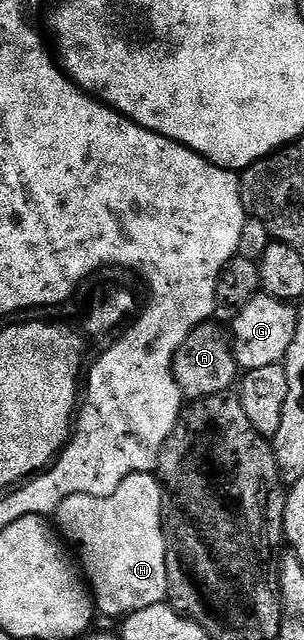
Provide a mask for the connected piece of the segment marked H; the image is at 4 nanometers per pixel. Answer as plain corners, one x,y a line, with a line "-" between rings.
153,472
123,478
115,494
63,498
55,513
55,528
75,553
100,615
124,618
168,597
163,489

